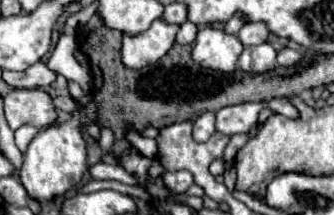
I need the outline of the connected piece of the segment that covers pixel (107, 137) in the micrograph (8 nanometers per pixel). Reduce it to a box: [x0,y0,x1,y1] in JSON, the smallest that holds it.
[99,125,115,153]

